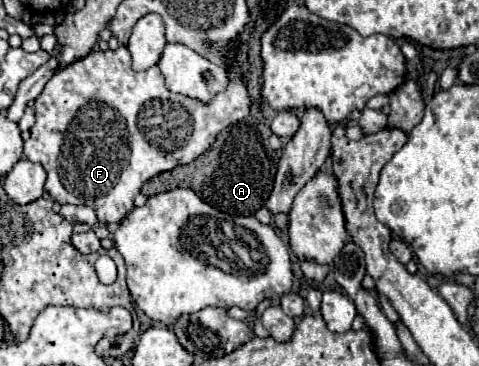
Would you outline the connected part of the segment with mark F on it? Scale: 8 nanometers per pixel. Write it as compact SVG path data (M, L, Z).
M126 46L118 50L92 50L88 56L60 68L42 94L34 100L36 124L30 128L32 136L24 142L24 154L30 162L42 164L48 174L46 192L54 202L90 206L96 210L98 224L108 226L120 222L132 208L140 188L150 178L174 170L176 166L194 162L216 140L216 136L234 122L250 116L252 100L242 82L240 66L228 76L228 88L216 94L208 104L172 94L164 86L164 76L158 66L136 72L130 66L130 52Z

